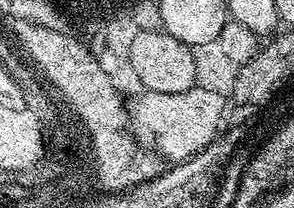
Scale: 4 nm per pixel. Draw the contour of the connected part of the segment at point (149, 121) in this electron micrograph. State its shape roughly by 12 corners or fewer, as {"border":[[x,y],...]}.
{"border":[[143,90],[130,109],[163,158],[218,136],[225,94]]}

